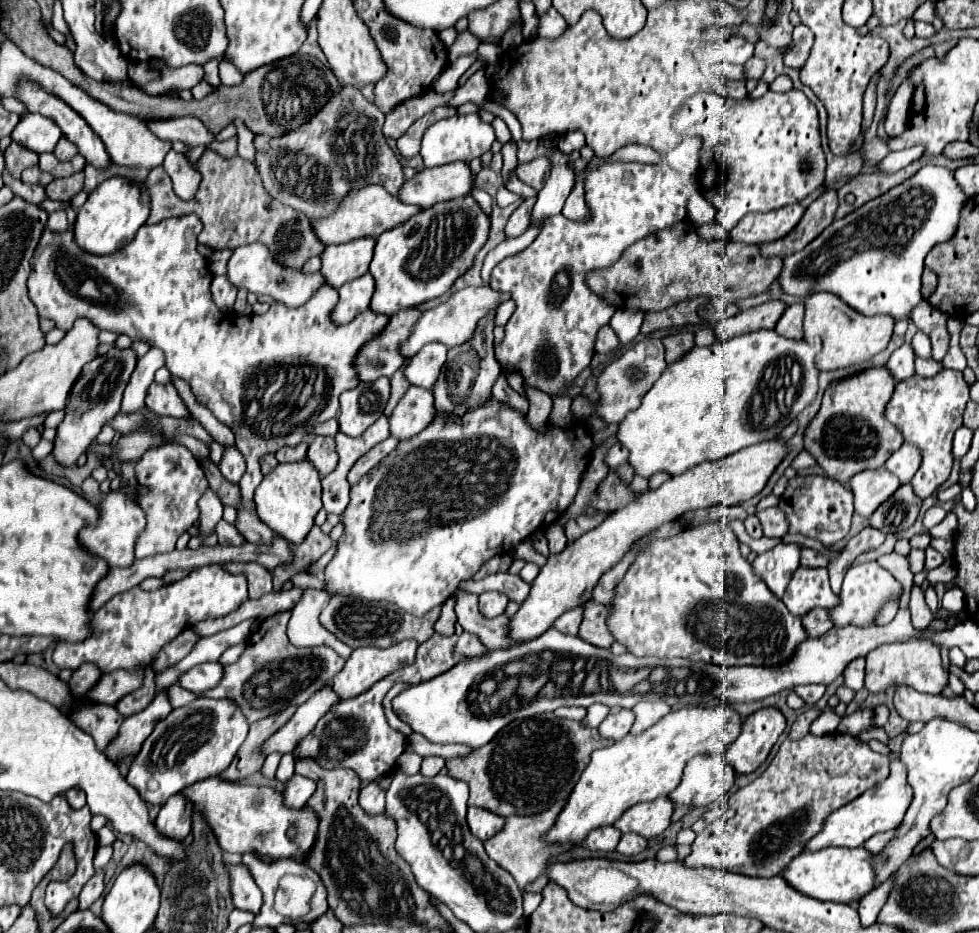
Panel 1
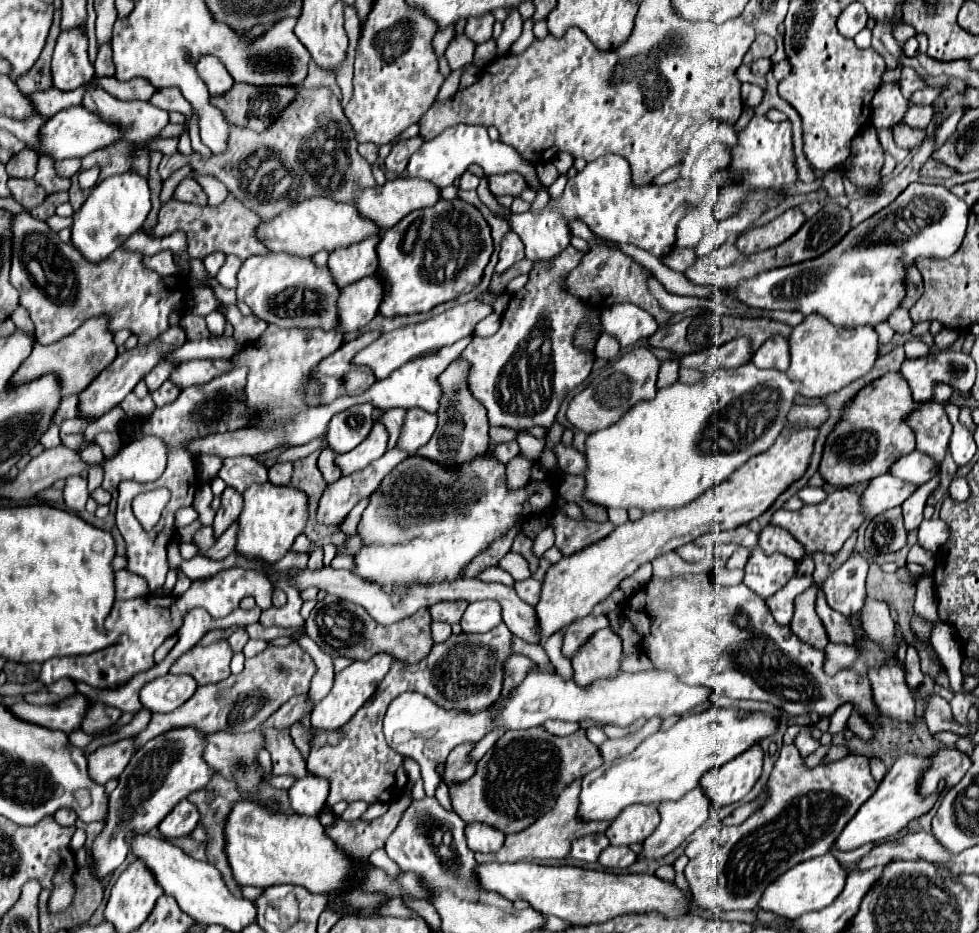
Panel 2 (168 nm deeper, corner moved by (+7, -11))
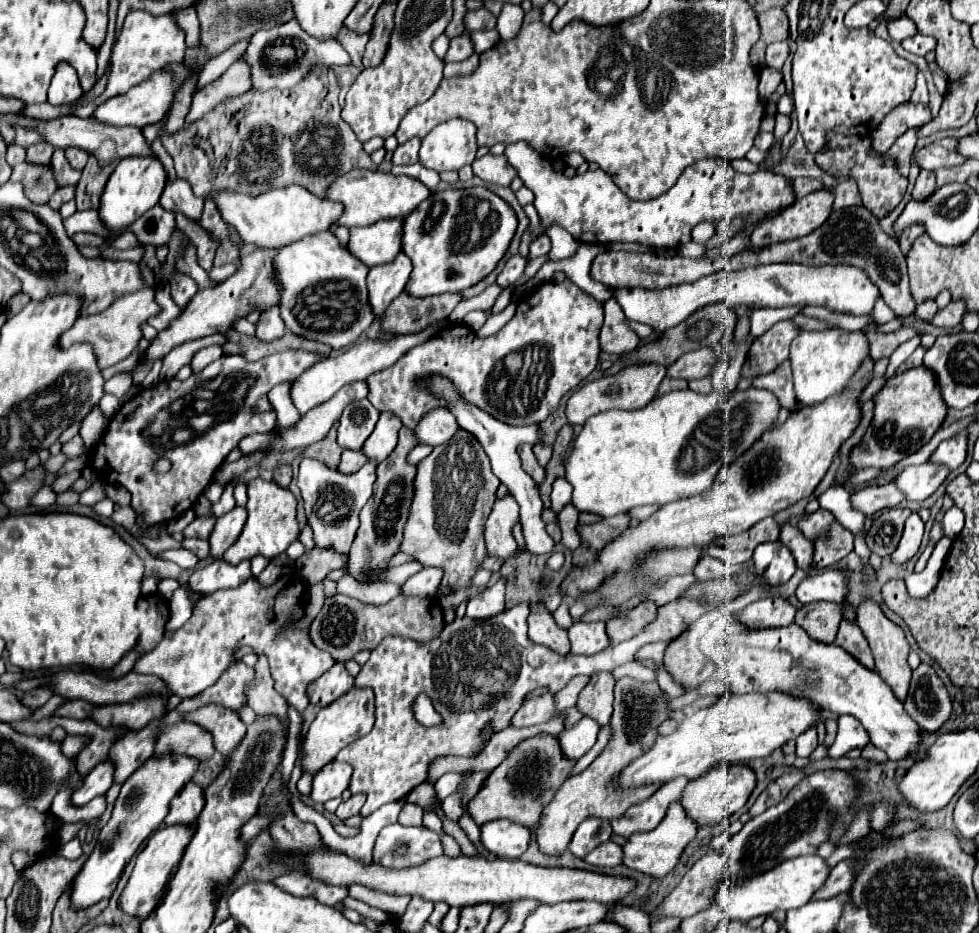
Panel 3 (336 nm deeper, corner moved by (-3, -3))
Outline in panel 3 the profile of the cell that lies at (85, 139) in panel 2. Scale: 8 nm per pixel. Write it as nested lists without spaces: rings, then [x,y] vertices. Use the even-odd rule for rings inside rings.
[[[170,65],[164,71],[154,73],[150,79],[146,79],[144,83],[132,87],[132,91],[124,93],[124,95],[116,95],[112,99],[106,99],[102,105],[96,107],[96,111],[92,113],[92,119],[100,121],[100,123],[108,123],[112,127],[124,127],[124,125],[134,125],[134,127],[144,127],[148,123],[156,123],[160,121],[166,111],[172,107],[172,99],[174,93],[180,89],[180,85],[184,83],[184,79],[188,77],[188,67],[182,65]]]

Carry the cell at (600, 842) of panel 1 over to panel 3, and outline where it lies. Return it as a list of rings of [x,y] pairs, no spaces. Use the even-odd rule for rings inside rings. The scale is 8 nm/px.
[[[588,817],[580,823],[580,827],[576,829],[568,849],[578,855],[578,857],[586,857],[590,851],[594,851],[598,845],[610,841],[612,837],[612,827],[610,821],[606,819],[598,819],[598,817]]]

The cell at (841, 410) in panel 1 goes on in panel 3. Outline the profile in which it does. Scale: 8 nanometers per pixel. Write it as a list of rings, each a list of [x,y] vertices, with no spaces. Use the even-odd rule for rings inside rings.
[[[914,367],[890,377],[874,397],[872,423],[860,445],[856,445],[848,457],[856,469],[894,467],[904,457],[926,445],[946,417],[946,405],[940,399],[940,391],[936,391],[936,379],[932,379],[932,373],[926,367]]]

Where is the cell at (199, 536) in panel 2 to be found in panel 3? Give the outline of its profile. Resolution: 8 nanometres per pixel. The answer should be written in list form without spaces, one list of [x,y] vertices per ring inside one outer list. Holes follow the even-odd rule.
[[[196,517],[186,529],[184,537],[198,537],[198,539],[208,539],[212,529],[214,529],[216,519],[214,517]]]

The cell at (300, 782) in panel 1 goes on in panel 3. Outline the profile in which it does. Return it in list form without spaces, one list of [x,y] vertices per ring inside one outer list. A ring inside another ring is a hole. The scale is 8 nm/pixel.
[[[330,761],[328,765],[324,765],[312,781],[312,801],[314,803],[326,803],[334,797],[340,797],[344,789],[348,789],[350,783],[350,775],[352,775],[352,767],[348,763],[340,763],[340,761]]]

